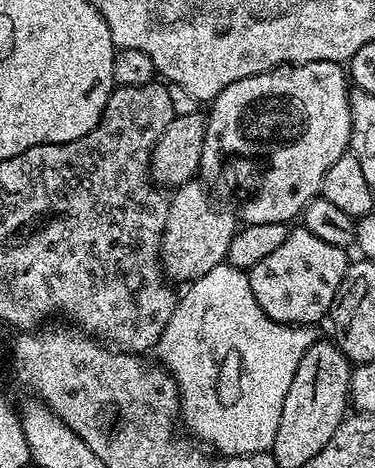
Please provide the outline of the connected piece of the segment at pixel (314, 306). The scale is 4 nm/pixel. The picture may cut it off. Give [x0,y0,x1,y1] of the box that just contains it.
[250,229,350,324]

